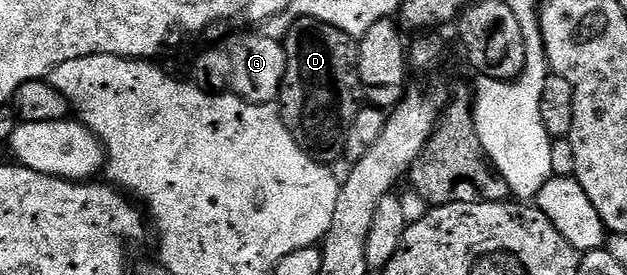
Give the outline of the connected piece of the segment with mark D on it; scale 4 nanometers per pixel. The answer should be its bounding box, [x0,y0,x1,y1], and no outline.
[278,18,362,166]

